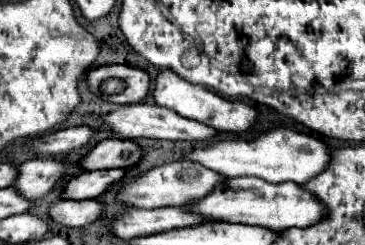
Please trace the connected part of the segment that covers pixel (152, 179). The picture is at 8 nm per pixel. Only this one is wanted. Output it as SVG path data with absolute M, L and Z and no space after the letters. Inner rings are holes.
M172 161L156 169L150 169L148 173L136 177L132 183L124 185L120 189L120 197L128 205L134 205L140 209L156 209L166 205L184 207L184 205L200 201L202 197L206 197L208 193L212 193L216 187L220 187L226 181L228 181L226 177L220 177L220 173L212 173L212 169L204 169L204 165L196 165L192 161Z

